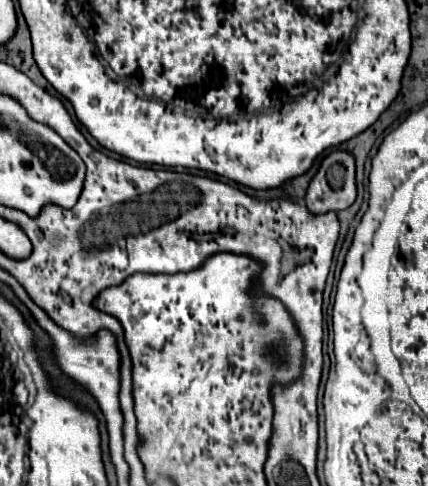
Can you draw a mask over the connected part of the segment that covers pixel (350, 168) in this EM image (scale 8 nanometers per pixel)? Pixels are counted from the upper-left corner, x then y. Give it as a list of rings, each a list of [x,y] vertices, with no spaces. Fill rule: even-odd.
[[[334,149],[332,153],[328,153],[322,159],[318,173],[310,181],[304,201],[312,213],[326,213],[328,209],[342,211],[346,207],[350,207],[354,203],[354,199],[356,199],[356,159],[346,149]]]

